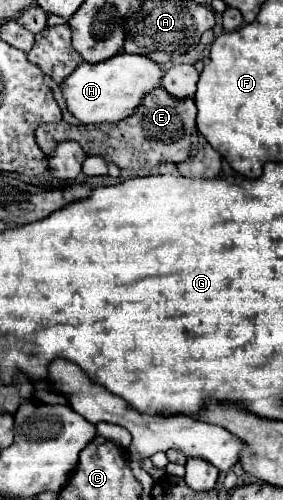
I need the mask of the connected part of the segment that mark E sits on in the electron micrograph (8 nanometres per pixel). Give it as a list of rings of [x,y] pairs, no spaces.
[[[157,87],[153,93],[145,95],[143,105],[127,119],[117,123],[101,123],[101,125],[69,125],[65,121],[47,123],[37,129],[37,143],[43,153],[51,153],[59,141],[73,139],[79,141],[87,155],[101,155],[107,163],[115,163],[125,169],[153,169],[161,163],[181,163],[185,161],[197,137],[195,127],[195,103],[193,99],[175,101],[163,87]]]

